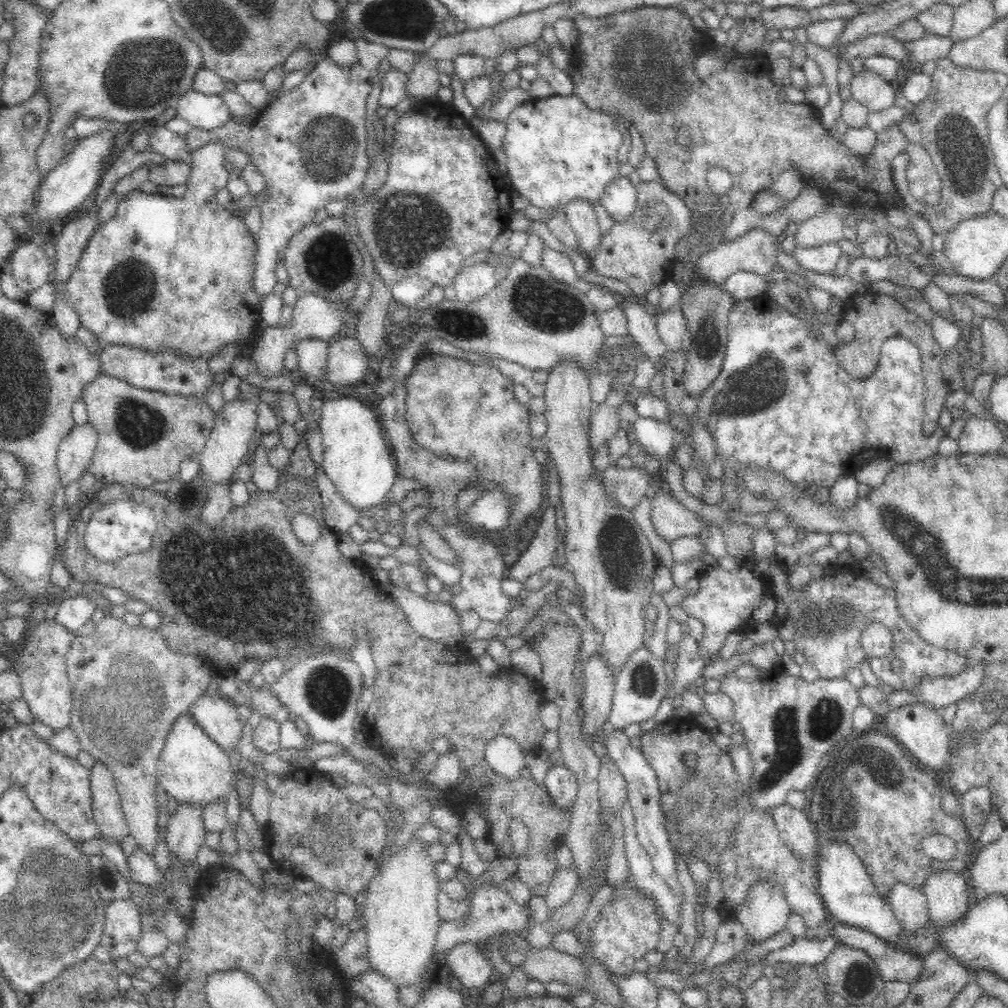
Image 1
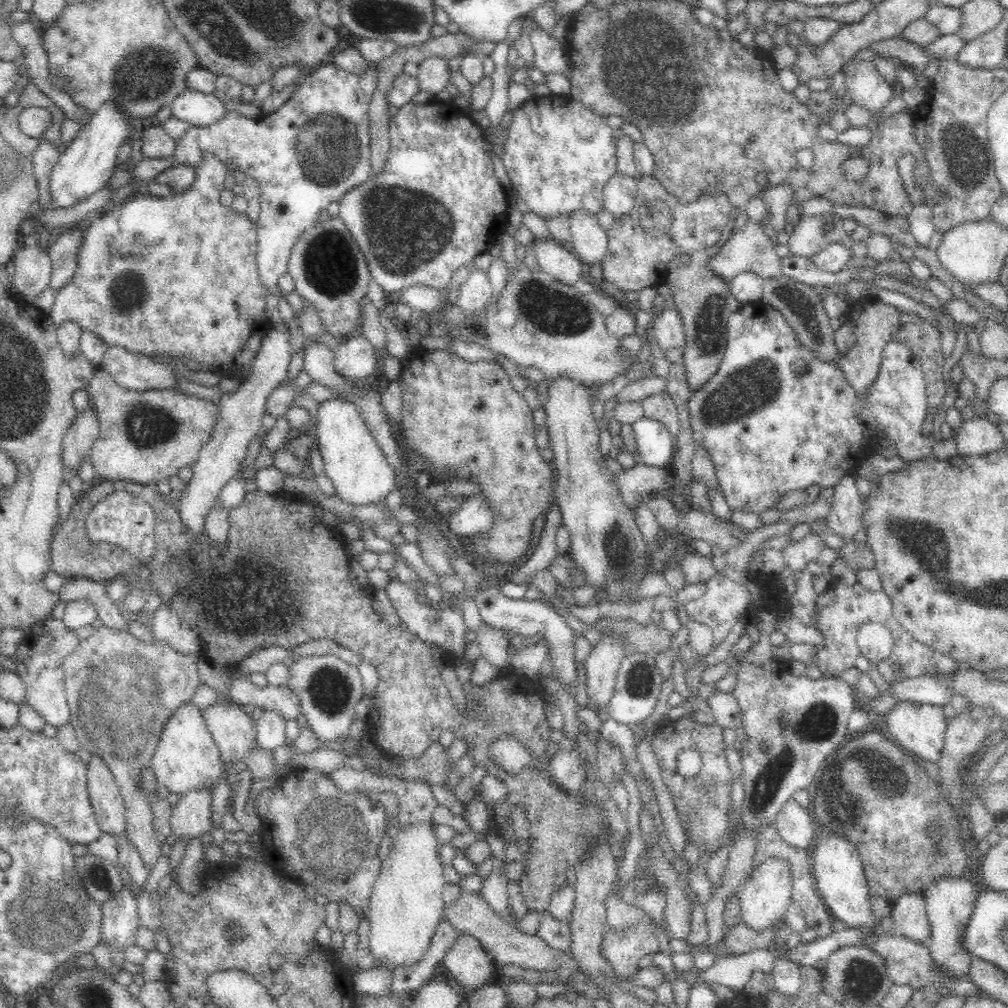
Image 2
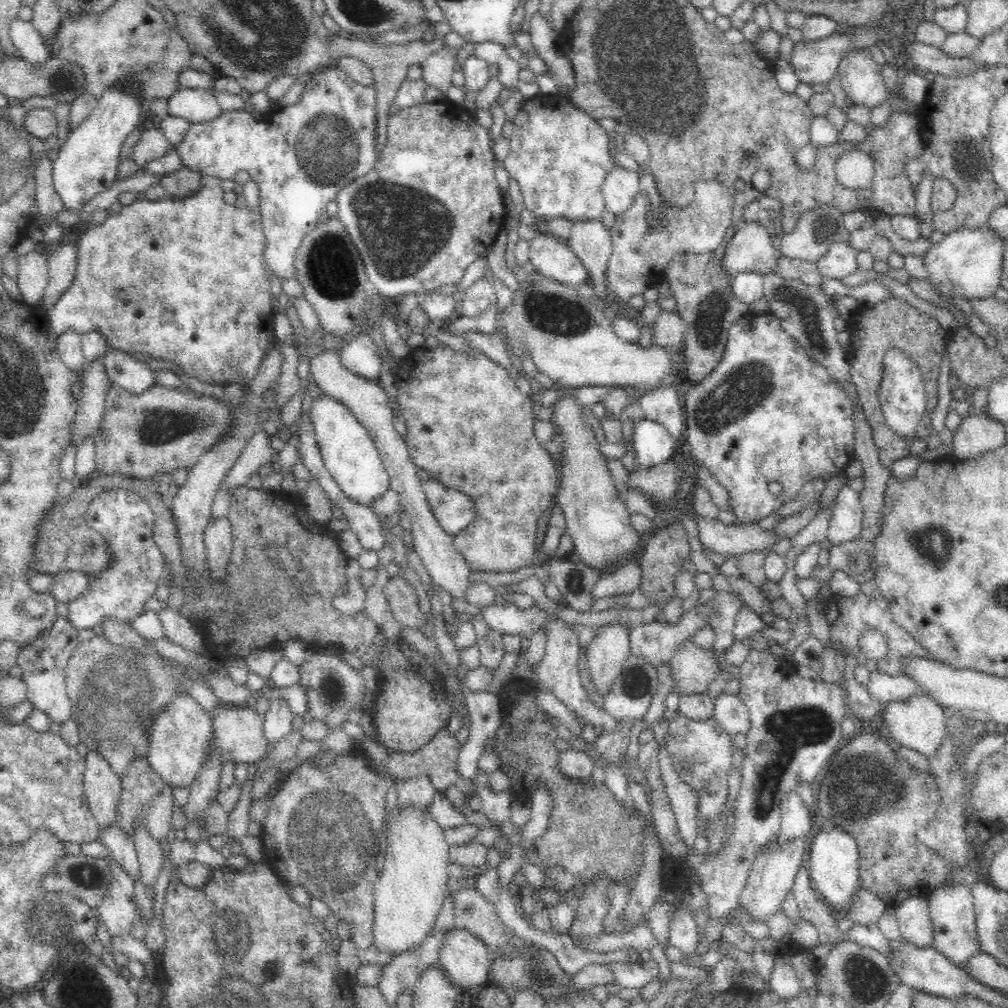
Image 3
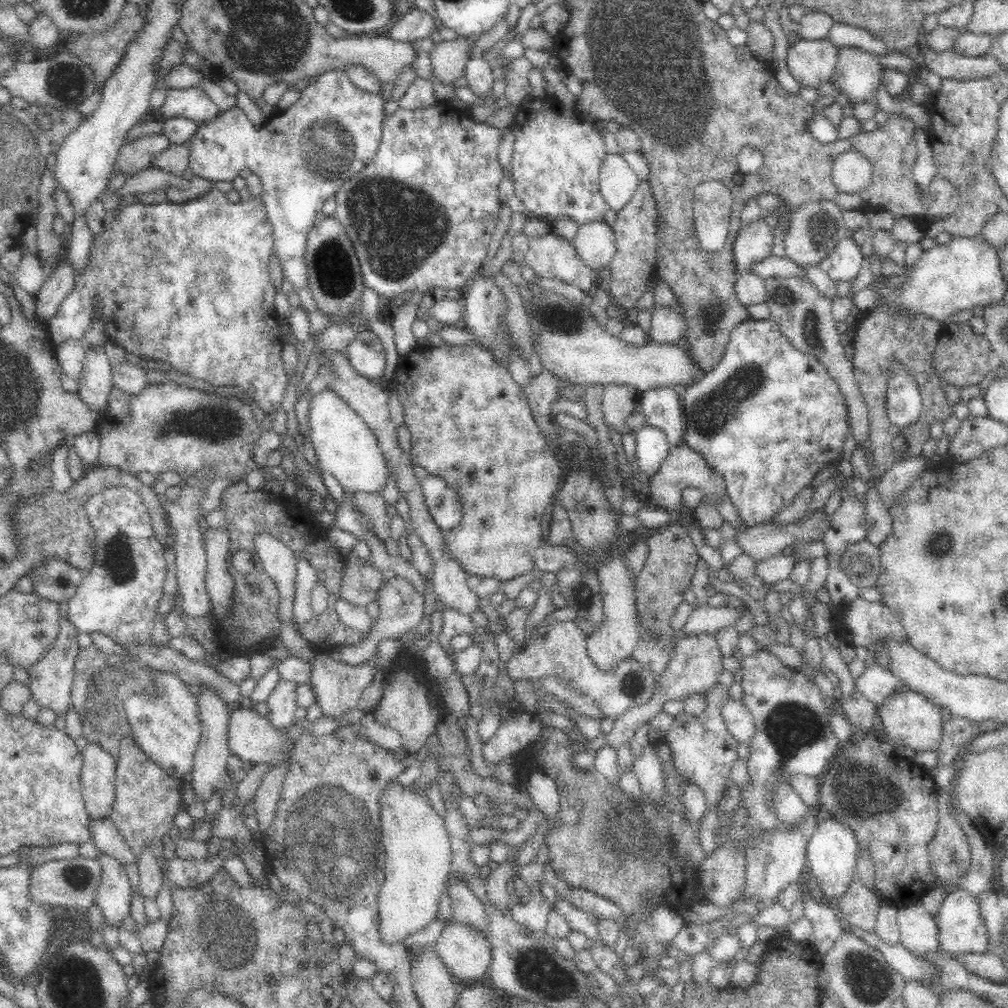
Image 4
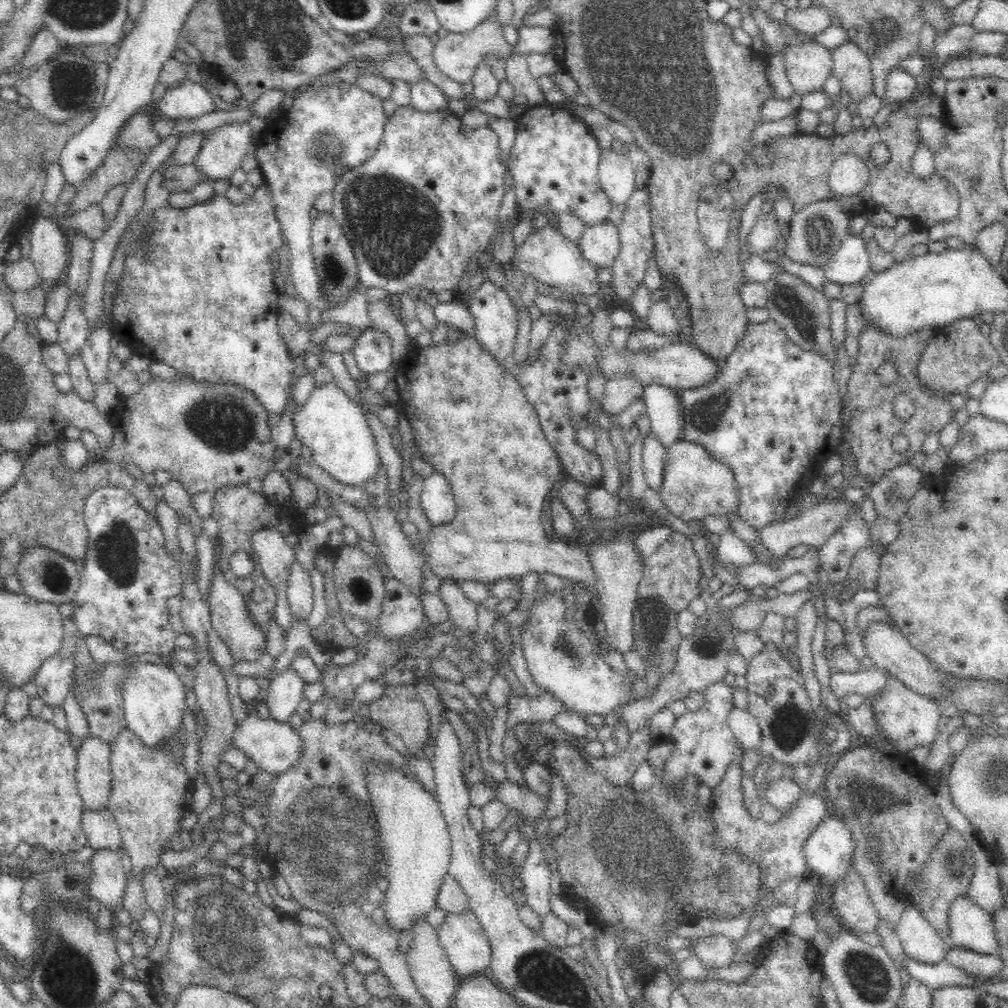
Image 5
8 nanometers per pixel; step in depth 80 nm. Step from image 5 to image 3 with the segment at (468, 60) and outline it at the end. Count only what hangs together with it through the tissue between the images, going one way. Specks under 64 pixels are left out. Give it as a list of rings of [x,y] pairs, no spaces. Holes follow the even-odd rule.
[[[442,46],[440,50],[432,52],[422,63],[424,82],[447,91],[452,86],[452,75],[462,66],[456,64],[457,50],[460,48]]]

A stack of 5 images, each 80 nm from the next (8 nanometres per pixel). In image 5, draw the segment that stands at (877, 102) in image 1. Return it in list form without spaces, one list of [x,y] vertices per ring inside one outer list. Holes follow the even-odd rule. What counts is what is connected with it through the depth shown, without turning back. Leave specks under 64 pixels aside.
[[[844,42],[830,50],[831,82],[841,86],[856,103],[873,90],[870,58],[852,42]]]

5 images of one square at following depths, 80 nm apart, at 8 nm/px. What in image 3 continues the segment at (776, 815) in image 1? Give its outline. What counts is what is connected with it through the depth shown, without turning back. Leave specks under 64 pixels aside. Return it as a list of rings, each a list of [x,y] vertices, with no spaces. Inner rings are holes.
[[[794,789],[786,792],[784,798],[780,800],[780,810],[780,838],[784,841],[792,841],[794,838],[811,836],[813,829],[810,810],[802,803],[802,799]]]

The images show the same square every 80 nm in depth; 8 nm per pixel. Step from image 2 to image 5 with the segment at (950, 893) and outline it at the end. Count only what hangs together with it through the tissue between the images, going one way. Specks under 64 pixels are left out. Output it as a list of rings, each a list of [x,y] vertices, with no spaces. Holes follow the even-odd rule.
[[[958,896],[950,905],[949,935],[943,938],[947,949],[962,947],[983,955],[1001,956],[1000,941],[990,913],[969,897]]]

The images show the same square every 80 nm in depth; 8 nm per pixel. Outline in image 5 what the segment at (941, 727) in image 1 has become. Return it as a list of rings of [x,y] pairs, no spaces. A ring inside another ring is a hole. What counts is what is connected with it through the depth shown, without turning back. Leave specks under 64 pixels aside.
[[[888,671],[884,672],[884,677],[886,677],[884,689],[871,698],[872,713],[878,720],[878,726],[886,740],[892,743],[893,752],[908,754],[917,747],[928,747],[934,742],[942,721],[942,712],[937,708],[938,705],[928,696],[907,688]]]

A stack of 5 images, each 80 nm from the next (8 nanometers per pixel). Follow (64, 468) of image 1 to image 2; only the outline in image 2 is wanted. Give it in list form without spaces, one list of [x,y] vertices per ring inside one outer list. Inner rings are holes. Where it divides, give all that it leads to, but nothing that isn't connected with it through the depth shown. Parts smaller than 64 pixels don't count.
[[[88,400],[88,405],[82,411],[78,410],[76,418],[73,420],[73,423],[69,426],[68,432],[64,435],[63,438],[63,466],[68,468],[71,466],[76,470],[80,460],[88,454],[92,442],[94,442],[99,430],[99,418],[97,412],[93,409],[92,403]]]

